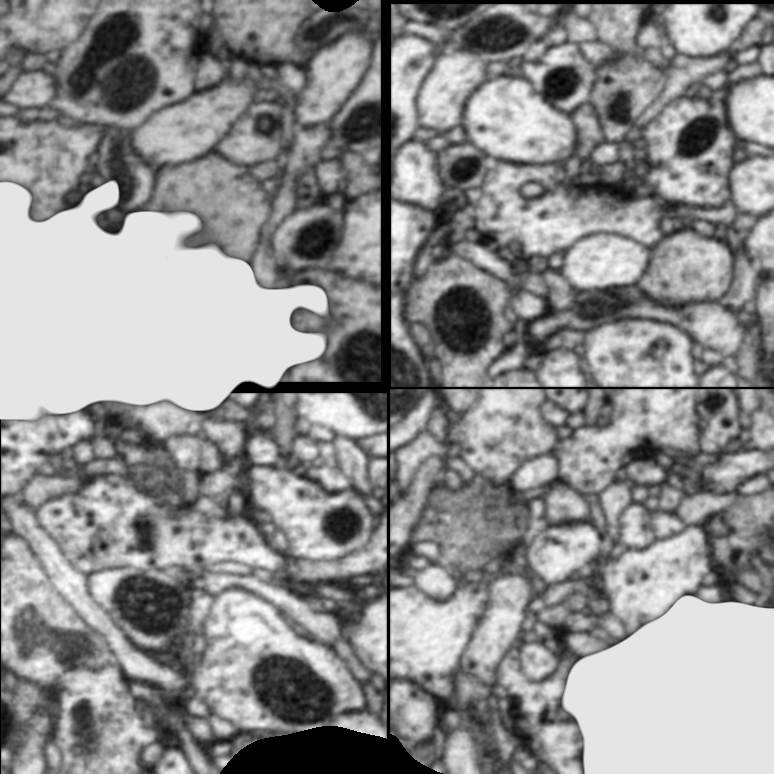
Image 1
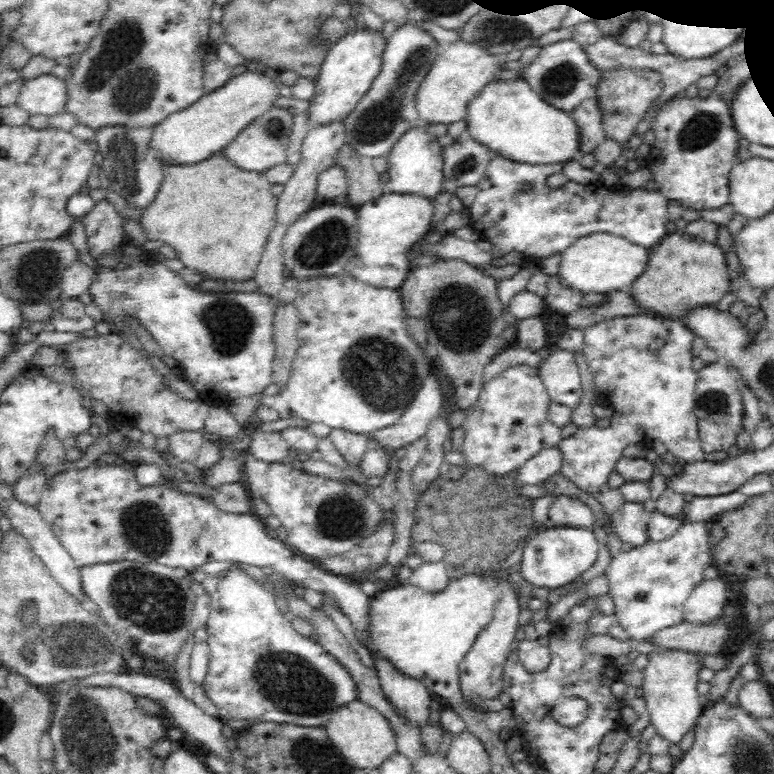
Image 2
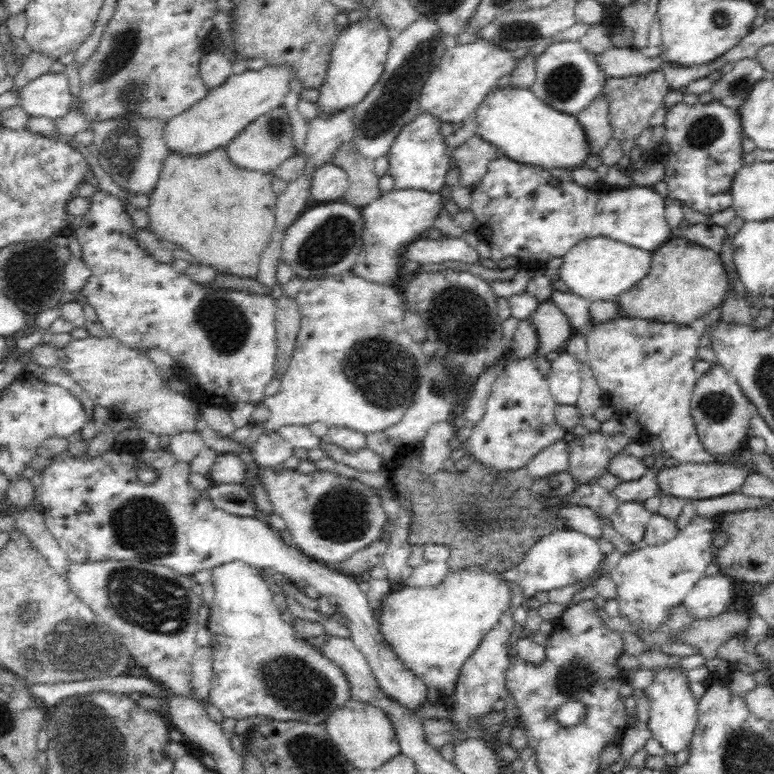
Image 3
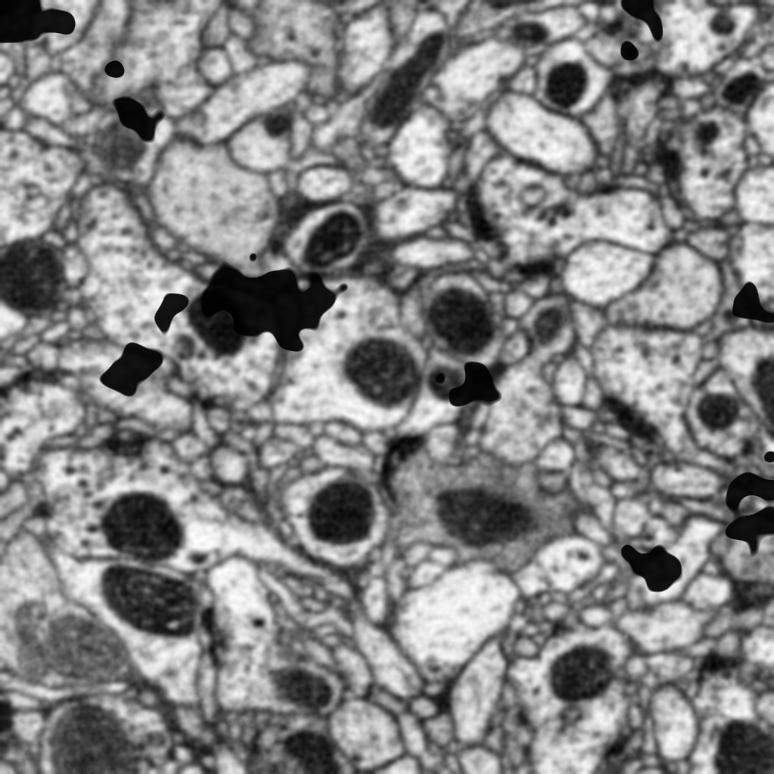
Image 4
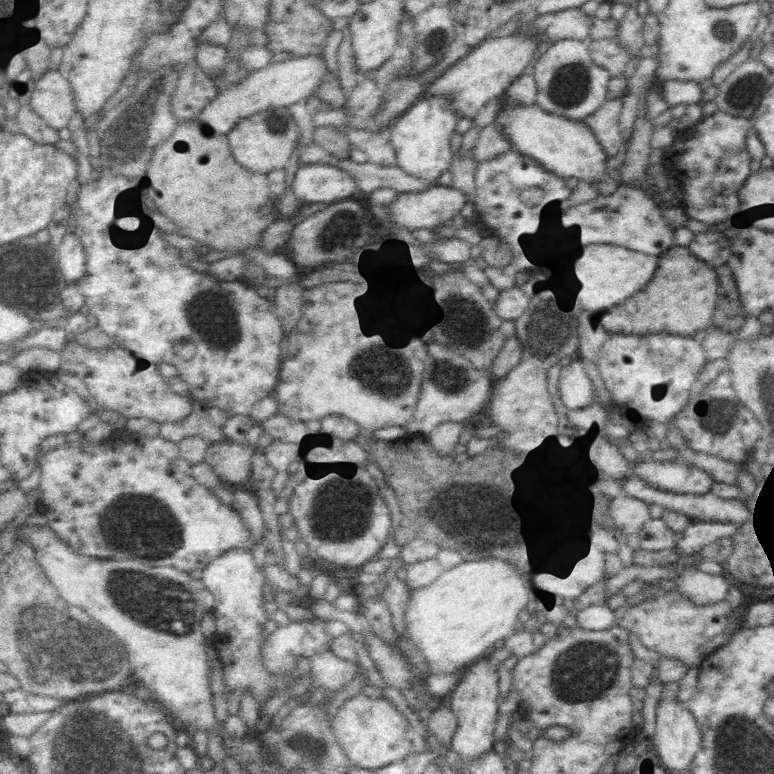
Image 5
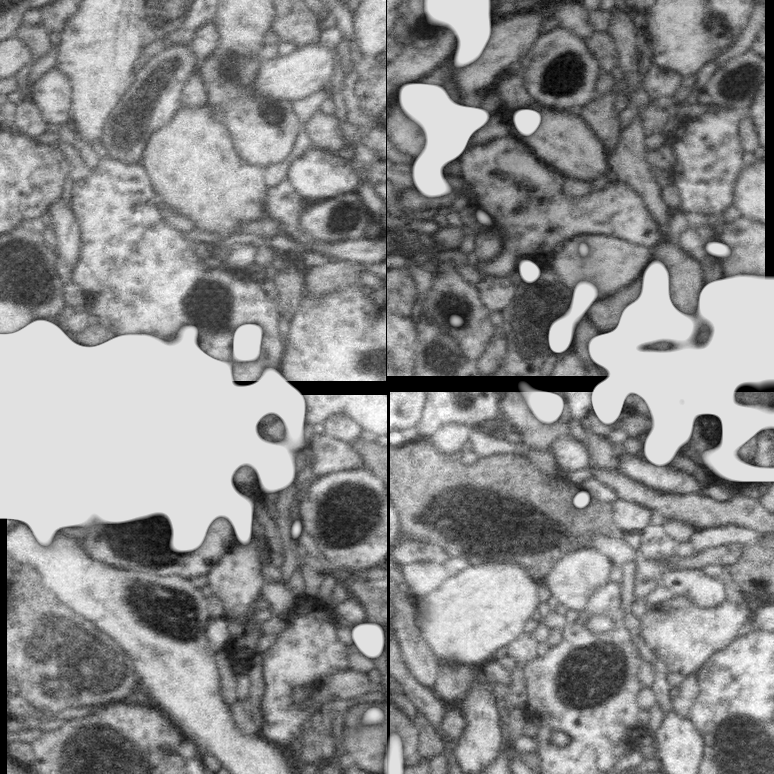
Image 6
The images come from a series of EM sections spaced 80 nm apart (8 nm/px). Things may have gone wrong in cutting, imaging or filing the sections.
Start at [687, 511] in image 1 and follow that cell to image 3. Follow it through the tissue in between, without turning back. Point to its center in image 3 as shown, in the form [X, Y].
[715, 507]

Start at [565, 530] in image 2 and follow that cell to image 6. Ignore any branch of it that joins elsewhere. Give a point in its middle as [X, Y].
[577, 577]

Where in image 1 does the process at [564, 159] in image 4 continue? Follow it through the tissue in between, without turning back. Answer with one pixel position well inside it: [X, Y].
[507, 119]

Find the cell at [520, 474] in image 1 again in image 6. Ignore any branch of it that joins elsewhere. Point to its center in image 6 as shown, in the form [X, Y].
[571, 453]

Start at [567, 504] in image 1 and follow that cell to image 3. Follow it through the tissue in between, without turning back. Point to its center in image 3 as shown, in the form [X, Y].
[579, 518]

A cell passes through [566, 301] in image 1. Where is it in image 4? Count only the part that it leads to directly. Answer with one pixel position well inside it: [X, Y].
[589, 322]

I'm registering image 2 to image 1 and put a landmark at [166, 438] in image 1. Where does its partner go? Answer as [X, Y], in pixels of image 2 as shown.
[166, 433]

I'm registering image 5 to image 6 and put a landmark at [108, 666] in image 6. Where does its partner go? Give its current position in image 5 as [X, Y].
[101, 659]

